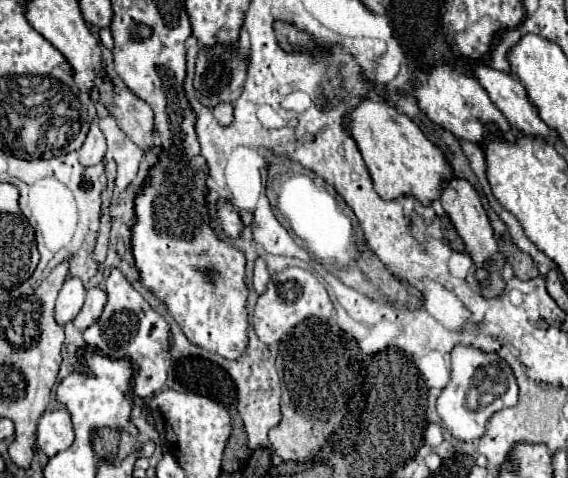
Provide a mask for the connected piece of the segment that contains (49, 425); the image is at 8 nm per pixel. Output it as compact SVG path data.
M66 408L48 410L40 416L38 422L38 448L44 450L48 456L70 448L74 442L74 424L72 416Z

